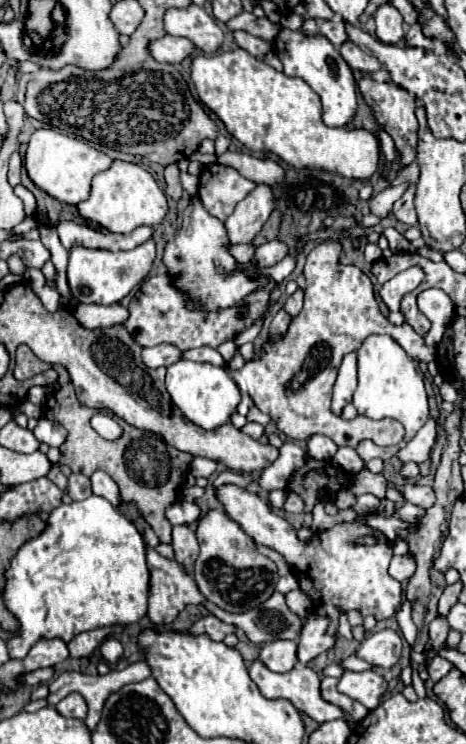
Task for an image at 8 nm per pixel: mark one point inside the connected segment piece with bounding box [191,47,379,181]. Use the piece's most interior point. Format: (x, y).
(265, 110)

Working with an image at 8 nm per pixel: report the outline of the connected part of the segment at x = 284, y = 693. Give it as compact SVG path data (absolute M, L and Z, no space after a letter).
M253 661L253 665L249 667L249 675L251 675L251 679L257 683L259 691L261 691L267 699L283 697L283 699L291 701L301 713L307 713L307 715L309 715L313 721L317 721L317 723L343 719L343 709L339 709L339 707L333 705L333 703L327 703L327 701L321 697L321 691L319 691L321 679L319 679L319 675L317 675L313 669L309 669L309 667L301 665L301 663L297 663L297 665L295 665L291 671L287 671L287 673L273 673L273 671L269 671L261 661Z

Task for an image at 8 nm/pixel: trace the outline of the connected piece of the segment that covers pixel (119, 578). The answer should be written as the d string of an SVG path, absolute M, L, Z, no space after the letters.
M91 495L91 497L83 499L83 501L73 501L73 503L67 503L67 505L63 503L61 507L57 507L55 511L51 511L47 529L37 539L27 541L19 549L19 553L11 559L11 567L7 571L7 585L5 585L5 591L3 591L3 599L5 599L7 609L21 623L21 629L19 629L19 633L15 633L15 639L9 639L7 641L7 649L9 649L11 659L23 659L27 655L27 651L37 641L41 641L41 639L63 639L65 643L69 643L75 635L79 635L83 631L97 629L97 627L111 627L111 625L131 625L131 623L137 623L141 617L145 617L147 615L147 599L149 599L149 583L151 583L145 555L147 555L147 545L145 545L143 535L139 533L139 529L129 521L129 517L125 513L121 513L119 509L115 509L105 497Z

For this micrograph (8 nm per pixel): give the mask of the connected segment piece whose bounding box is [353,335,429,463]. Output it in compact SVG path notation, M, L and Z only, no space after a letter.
M389 335L367 337L359 347L357 355L359 355L359 387L353 395L353 405L359 411L359 415L365 415L369 419L391 417L405 427L405 437L397 447L379 447L373 441L361 441L357 445L357 453L365 463L371 461L373 457L379 457L385 461L393 457L393 453L401 449L407 441L411 441L429 417L423 375L417 371L417 363L409 359L407 353Z

